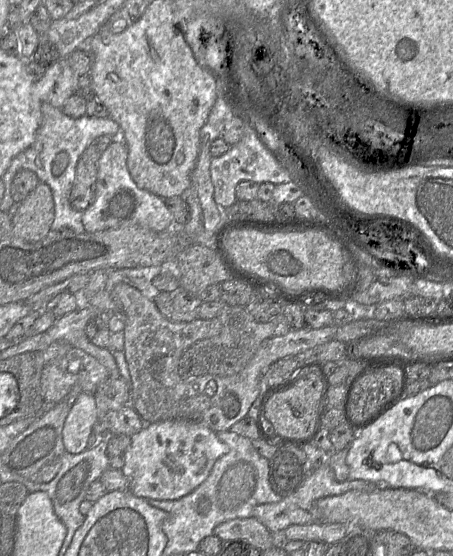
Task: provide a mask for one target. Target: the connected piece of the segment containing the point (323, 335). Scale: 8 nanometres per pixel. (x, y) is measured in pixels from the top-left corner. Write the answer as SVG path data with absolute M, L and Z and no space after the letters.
M119 283L115 286L113 291L111 292L111 297L115 301L117 305L117 309L122 311L125 316L126 316L126 325L124 327L124 354L126 358L126 362L128 365L130 377L131 377L131 390L130 390L130 405L136 410L136 412L139 414L139 416L142 418L143 422L145 424L150 424L150 423L155 423L155 422L161 422L161 421L166 421L166 420L186 420L190 421L193 423L201 424L203 426L208 427L214 432L220 432L220 431L228 431L231 426L233 426L235 423L243 419L244 417L247 416L248 411L253 404L253 402L258 398L262 388L263 388L263 376L267 369L277 360L285 358L285 357L292 357L300 353L305 353L305 351L323 344L325 342L328 342L332 339L335 338L335 333L337 332L337 325L328 325L322 328L314 329L310 328L307 326L304 326L301 329L290 329L286 334L276 336L276 337L271 337L268 339L265 339L253 355L253 357L249 360L247 365L238 373L230 376L217 376L217 375L211 375L211 374L206 374L206 375L201 375L197 376L194 378L184 378L182 379L179 376L179 373L182 373L182 368L184 365L188 365L188 361L185 360L186 355L182 356L184 351L191 346L193 343L200 341L202 339L207 339L210 337L217 336L222 329L222 324L219 320L218 317L211 318L211 319L201 319L201 318L196 318L190 322L172 322L168 320L156 307L154 300L151 300L144 296L140 290L138 290L136 287L133 287L127 283Z

